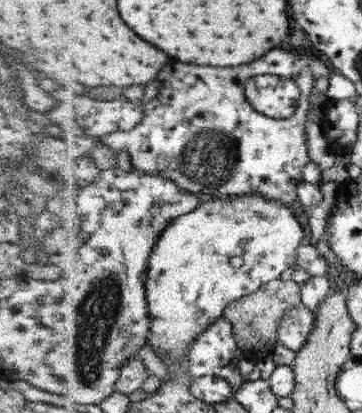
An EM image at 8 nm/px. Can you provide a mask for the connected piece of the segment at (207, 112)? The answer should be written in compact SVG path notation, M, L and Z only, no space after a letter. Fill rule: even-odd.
M273 49L267 55L261 57L259 61L254 61L253 63L247 63L245 65L239 65L238 67L211 67L211 65L187 65L187 63L175 63L173 69L171 69L171 75L169 75L169 67L163 69L160 77L153 82L150 82L145 89L145 94L141 99L145 103L145 118L141 125L133 128L131 131L117 131L102 134L102 143L115 149L117 152L119 150L126 150L132 159L133 167L143 170L143 172L151 172L151 174L165 174L169 178L173 178L181 187L185 188L196 194L205 195L207 198L227 198L228 196L240 196L243 194L265 194L268 198L274 200L283 200L287 203L294 203L295 200L300 199L300 185L305 182L305 167L311 163L312 158L310 155L310 137L309 132L309 113L312 109L311 105L311 95L313 95L313 85L315 79L319 77L330 78L331 67L327 67L327 63L323 63L323 59L319 61L313 51L310 49L298 49L289 51L289 49ZM259 75L279 75L280 77L287 77L293 79L302 90L302 98L300 101L300 106L296 111L296 114L287 119L275 119L266 117L265 114L261 113L257 108L247 100L246 97L246 84L253 78Z

